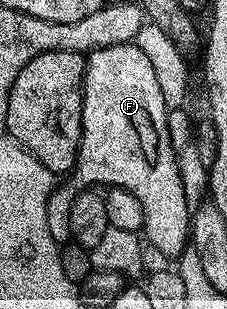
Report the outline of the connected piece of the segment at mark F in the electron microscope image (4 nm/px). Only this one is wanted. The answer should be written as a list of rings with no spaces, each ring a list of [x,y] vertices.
[[[135,42],[98,47],[86,55],[86,76],[82,82],[82,136],[78,146],[78,161],[74,164],[70,177],[74,179],[67,181],[67,188],[55,186],[48,195],[51,204],[62,204],[62,216],[59,219],[57,216],[56,219],[55,236],[60,247],[71,242],[72,193],[98,185],[94,183],[106,183],[110,187],[128,189],[128,193],[136,193],[136,197],[140,197],[140,205],[144,205],[145,238],[148,243],[150,238],[151,245],[160,254],[178,255],[185,247],[187,250],[192,206],[186,200],[186,187],[182,184],[182,171],[178,168],[179,156],[168,137],[166,113],[164,96],[159,82],[156,81],[155,70],[152,69],[147,54]]]

